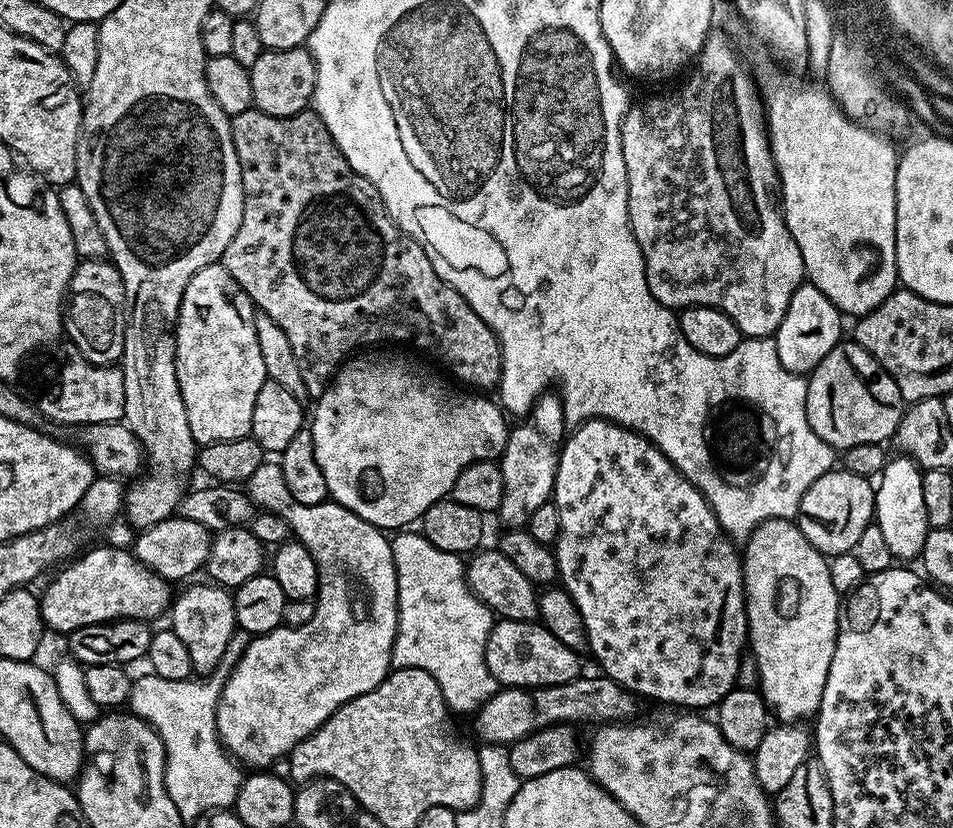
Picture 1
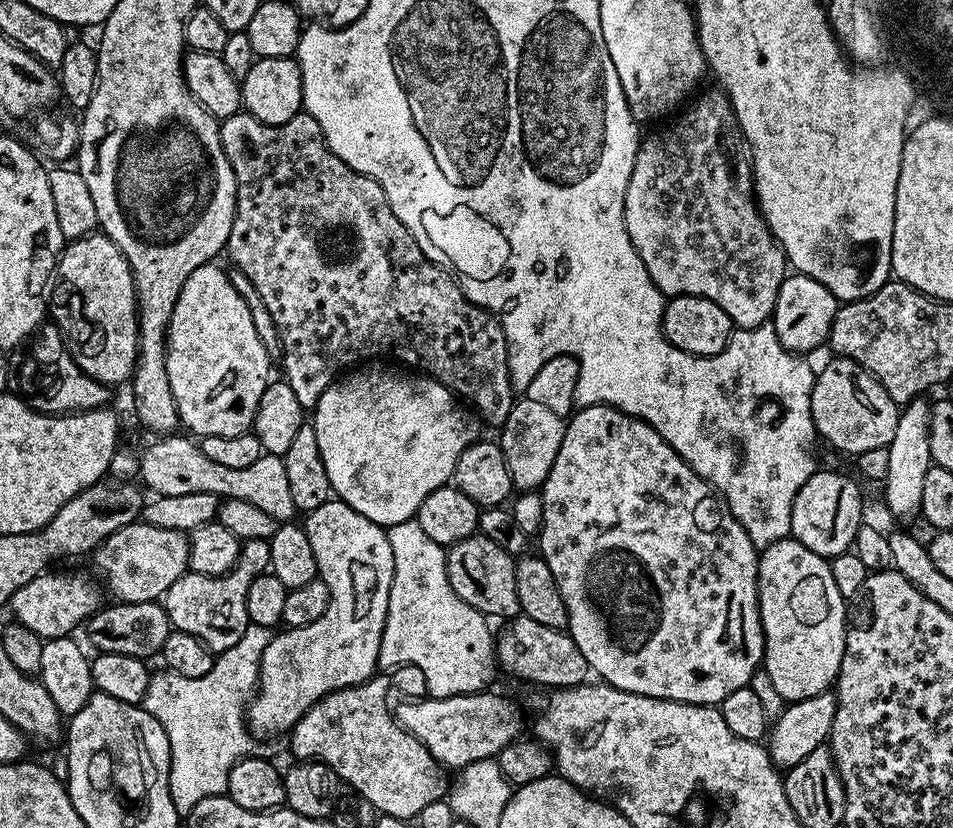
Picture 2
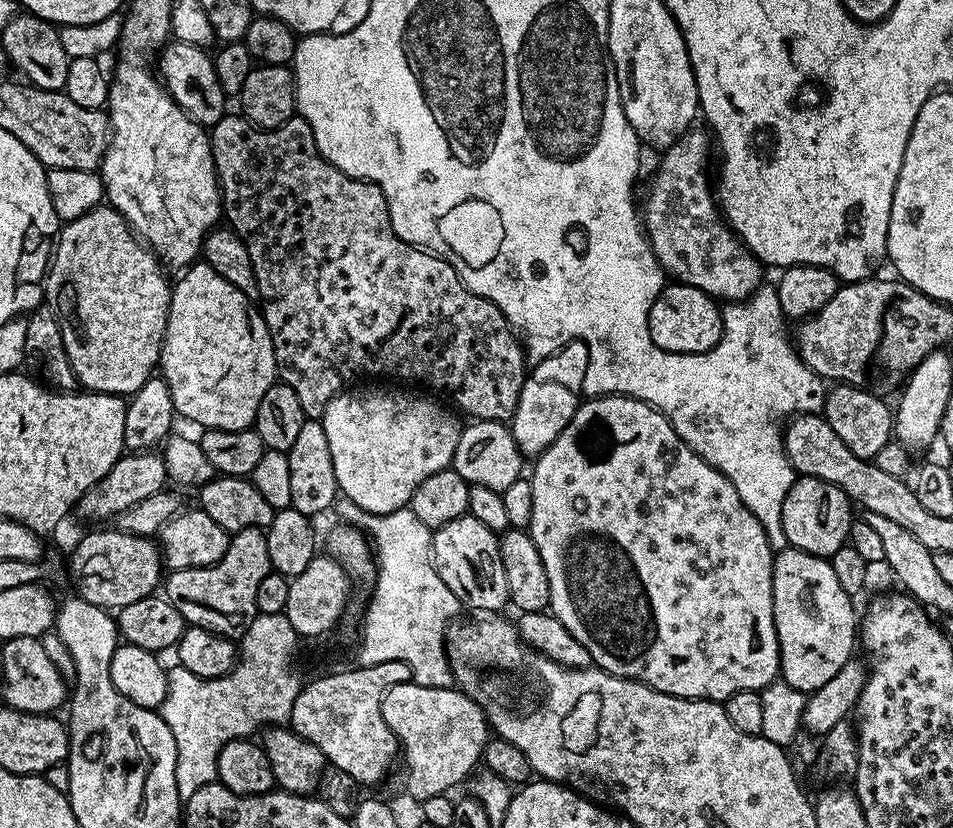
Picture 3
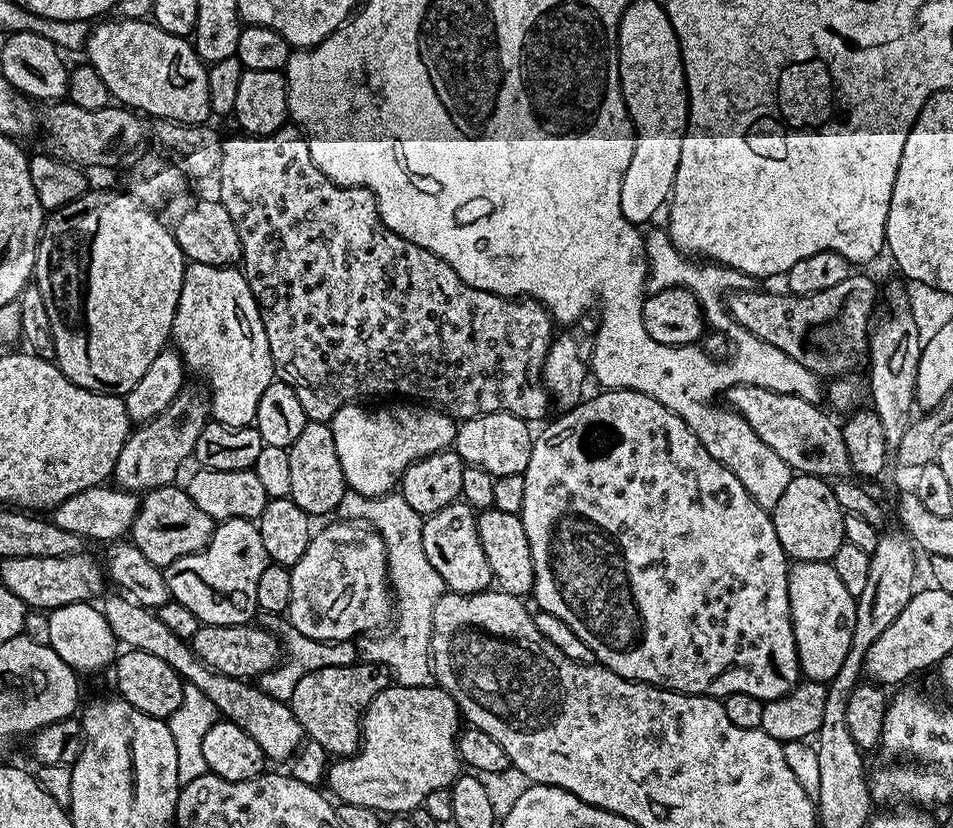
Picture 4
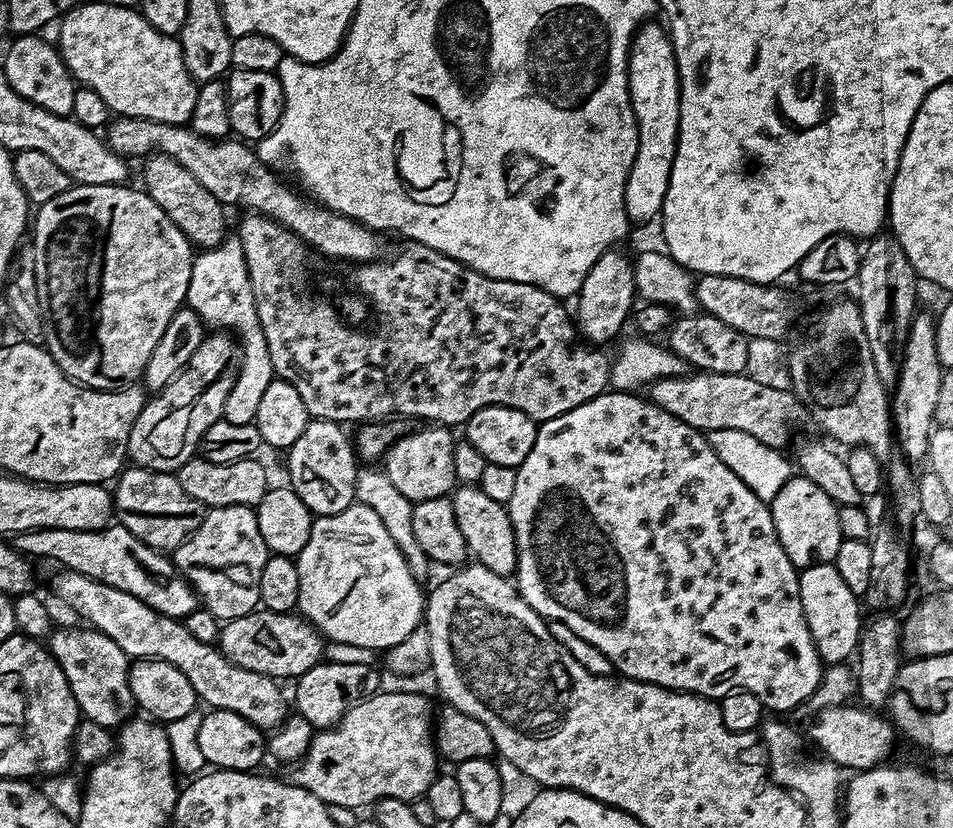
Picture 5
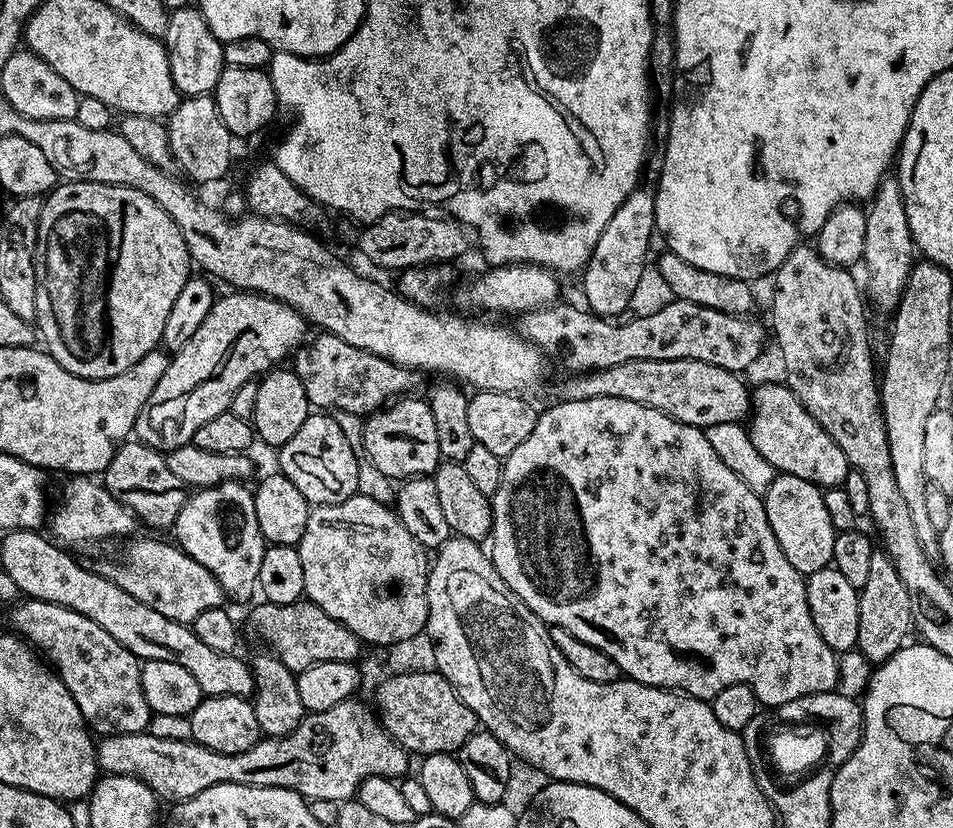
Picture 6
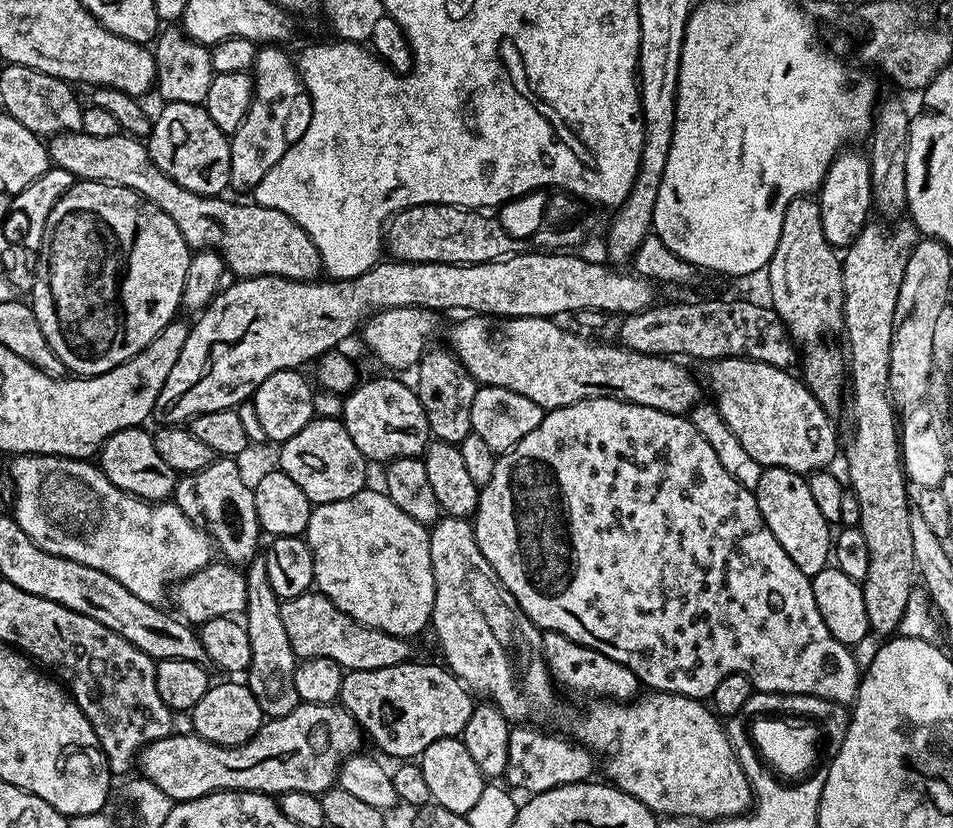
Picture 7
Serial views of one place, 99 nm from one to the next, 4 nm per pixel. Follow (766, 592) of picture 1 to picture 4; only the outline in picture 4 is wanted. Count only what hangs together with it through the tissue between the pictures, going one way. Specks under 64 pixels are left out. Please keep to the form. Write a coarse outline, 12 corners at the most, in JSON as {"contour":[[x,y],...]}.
{"contour":[[831,563],[789,567],[801,673],[832,680],[850,654],[856,597]]}

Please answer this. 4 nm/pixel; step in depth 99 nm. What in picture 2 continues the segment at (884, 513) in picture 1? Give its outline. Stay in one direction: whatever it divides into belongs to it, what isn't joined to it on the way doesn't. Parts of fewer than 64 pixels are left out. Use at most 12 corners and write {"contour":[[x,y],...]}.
{"contour":[[903,405],[887,444],[884,500],[896,516],[919,513],[932,409]]}

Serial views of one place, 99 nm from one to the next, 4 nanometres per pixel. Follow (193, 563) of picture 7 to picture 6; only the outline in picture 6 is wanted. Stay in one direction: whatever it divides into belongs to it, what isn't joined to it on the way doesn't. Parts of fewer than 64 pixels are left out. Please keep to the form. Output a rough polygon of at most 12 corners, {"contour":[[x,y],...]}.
{"contour":[[72,476],[50,516],[61,545],[128,538],[136,517],[103,483]]}

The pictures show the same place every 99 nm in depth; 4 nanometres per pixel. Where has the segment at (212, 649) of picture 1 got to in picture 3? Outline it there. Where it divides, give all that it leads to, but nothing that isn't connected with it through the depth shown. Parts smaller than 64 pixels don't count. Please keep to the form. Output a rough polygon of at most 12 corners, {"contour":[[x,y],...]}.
{"contour":[[263,528],[231,537],[214,566],[169,571],[185,625],[239,638],[272,571]]}

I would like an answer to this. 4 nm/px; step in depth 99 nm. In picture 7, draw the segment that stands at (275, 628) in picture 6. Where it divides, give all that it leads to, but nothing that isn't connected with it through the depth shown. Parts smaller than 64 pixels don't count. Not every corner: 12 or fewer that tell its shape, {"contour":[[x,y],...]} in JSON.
{"contour":[[309,590],[283,601],[300,660],[352,671],[407,664],[402,636],[368,628]]}

